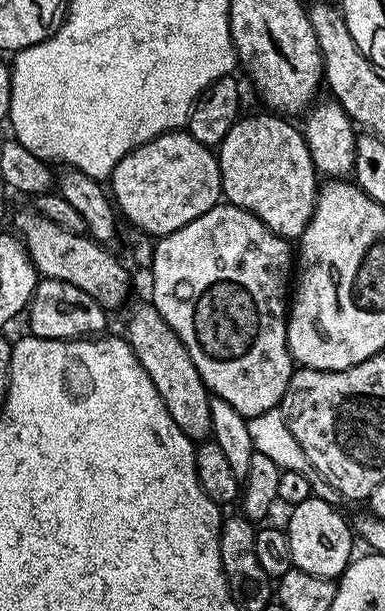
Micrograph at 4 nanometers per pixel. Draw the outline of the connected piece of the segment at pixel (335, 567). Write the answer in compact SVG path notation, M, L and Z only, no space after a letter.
M313 496L289 511L290 523L285 523L284 529L288 544L292 544L294 569L331 580L341 578L352 561L356 539L351 523L340 511L337 505Z

